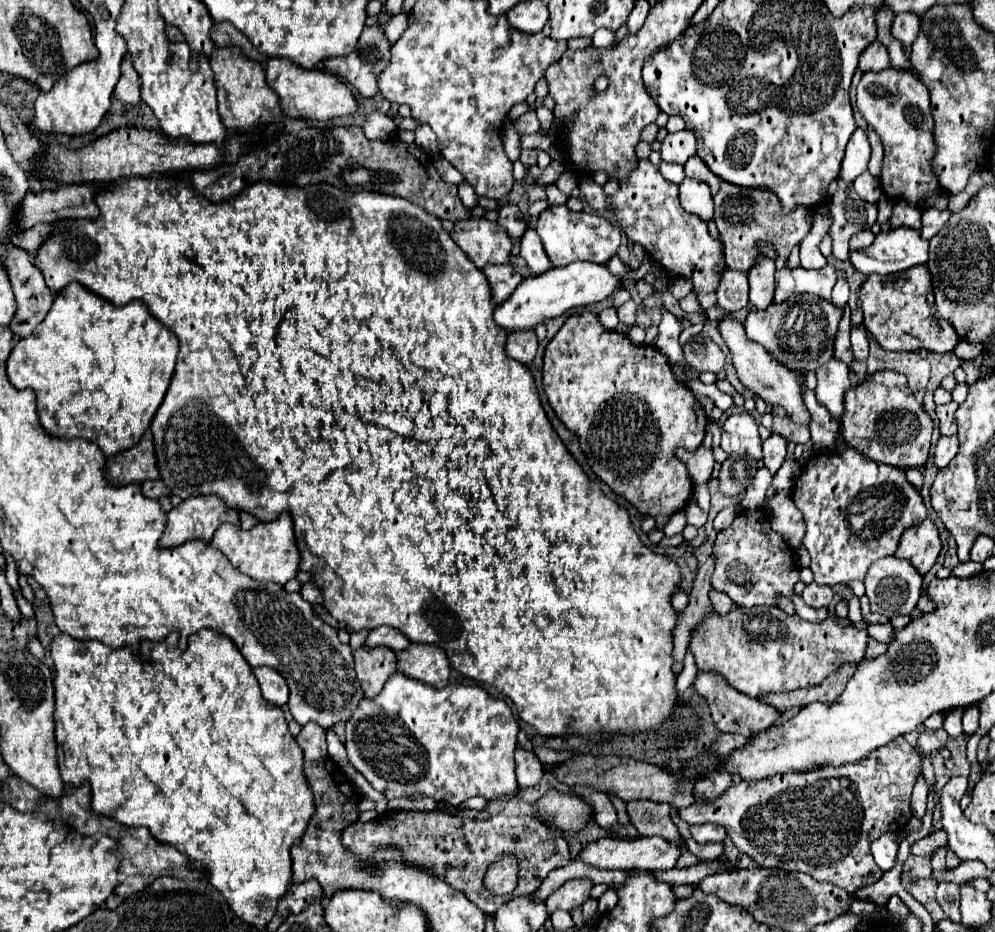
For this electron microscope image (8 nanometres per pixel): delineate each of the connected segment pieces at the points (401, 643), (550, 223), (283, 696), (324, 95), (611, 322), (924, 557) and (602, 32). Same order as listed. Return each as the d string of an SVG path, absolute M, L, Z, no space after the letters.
M380 626L370 632L366 644L368 646L388 646L392 650L404 650L410 644L410 640L392 626Z
M550 206L538 216L536 226L538 236L542 238L544 250L552 262L552 266L568 266L576 260L588 260L596 264L606 264L620 246L620 230L608 216L572 212L568 206Z
M258 666L254 668L254 676L258 678L262 696L276 704L276 706L284 706L288 702L288 686L282 674L278 674L276 670L268 668L268 666Z
M268 58L266 84L278 94L280 108L290 118L328 120L328 118L348 116L358 110L354 94L340 78L332 74L324 74L322 70L300 70L300 66L288 62L286 58Z
M613 307L605 308L598 315L602 326L606 329L615 330L619 324L617 310Z
M930 518L904 530L900 546L896 550L896 558L908 560L922 576L930 572L930 568L936 564L938 554L940 554L938 528Z
M600 28L600 30L592 36L592 46L596 46L596 48L606 48L606 46L612 44L614 36L616 36L614 32L610 32L610 30L606 30L606 28Z

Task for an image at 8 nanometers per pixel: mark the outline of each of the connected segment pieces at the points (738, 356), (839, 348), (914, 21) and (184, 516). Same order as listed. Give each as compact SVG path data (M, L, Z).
M724 314L718 318L718 332L720 336L724 338L726 346L730 348L730 354L732 354L732 364L736 368L736 374L738 374L738 380L748 388L752 390L756 396L760 396L766 404L780 404L786 408L788 416L798 422L798 424L804 424L808 426L810 424L810 414L804 406L804 400L802 400L802 394L800 394L800 384L798 384L798 374L788 370L784 364L776 362L766 350L764 346L752 342L746 338L746 332L744 332L744 326L742 322L738 322L736 318L732 318L730 314Z
M844 308L844 316L840 320L840 328L836 334L836 344L834 344L834 358L842 360L850 366L850 362L854 360L852 350L850 350L850 308Z
M896 14L892 22L892 36L904 46L910 46L916 40L920 18L916 14Z
M196 496L168 512L168 524L160 538L162 548L174 548L188 540L212 540L222 522L240 524L238 510L228 508L218 496Z

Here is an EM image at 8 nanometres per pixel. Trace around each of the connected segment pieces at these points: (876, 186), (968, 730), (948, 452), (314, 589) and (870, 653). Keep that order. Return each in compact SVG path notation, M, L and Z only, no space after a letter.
M864 172L860 174L854 184L852 184L860 196L860 200L864 202L878 202L882 198L882 186L880 186L880 180L874 178L870 172Z
M966 708L962 716L962 732L964 736L972 736L978 730L978 710L976 708Z
M942 436L936 444L936 466L944 468L958 454L958 436Z
M312 582L304 584L302 590L300 590L300 594L302 594L302 598L308 600L310 604L320 604L320 606L322 606L322 590L320 590L318 586L314 586Z
M868 638L868 646L866 646L866 654L864 654L864 658L866 658L866 660L878 658L878 656L886 654L886 650L888 650L888 644L882 644L882 642L874 640L874 638Z

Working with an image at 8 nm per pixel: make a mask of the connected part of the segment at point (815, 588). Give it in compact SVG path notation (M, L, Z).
M816 582L808 584L802 592L804 602L812 608L826 608L832 602L832 596L834 596L834 592L832 592L830 586L820 586Z

